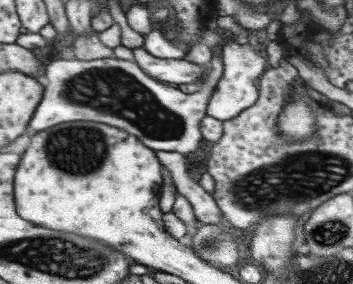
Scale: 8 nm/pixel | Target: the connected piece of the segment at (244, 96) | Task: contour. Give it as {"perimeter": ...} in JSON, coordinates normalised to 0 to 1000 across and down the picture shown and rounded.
{"perimeter":[[[660,130],[654,137],[654,148],[629,155],[635,261],[589,363],[589,405],[629,430],[669,415],[728,363],[737,345],[737,278],[759,246],[756,208],[745,194],[734,194],[731,158],[720,165],[717,155],[677,158],[660,144]]]}

